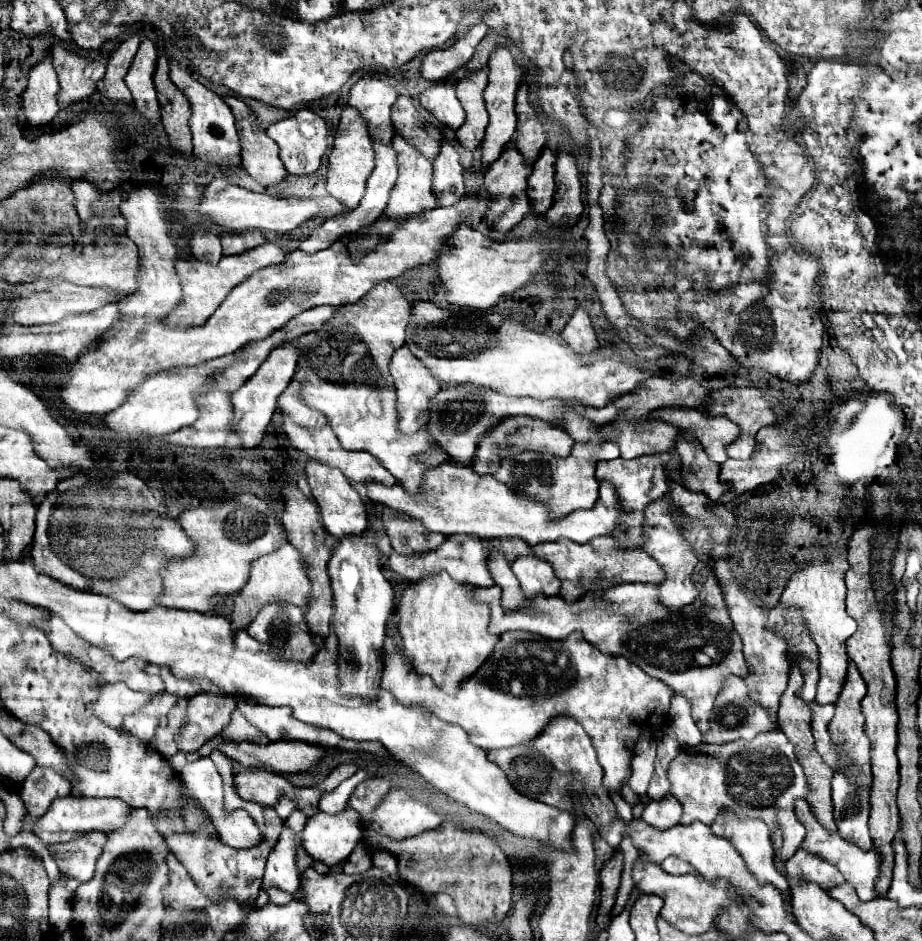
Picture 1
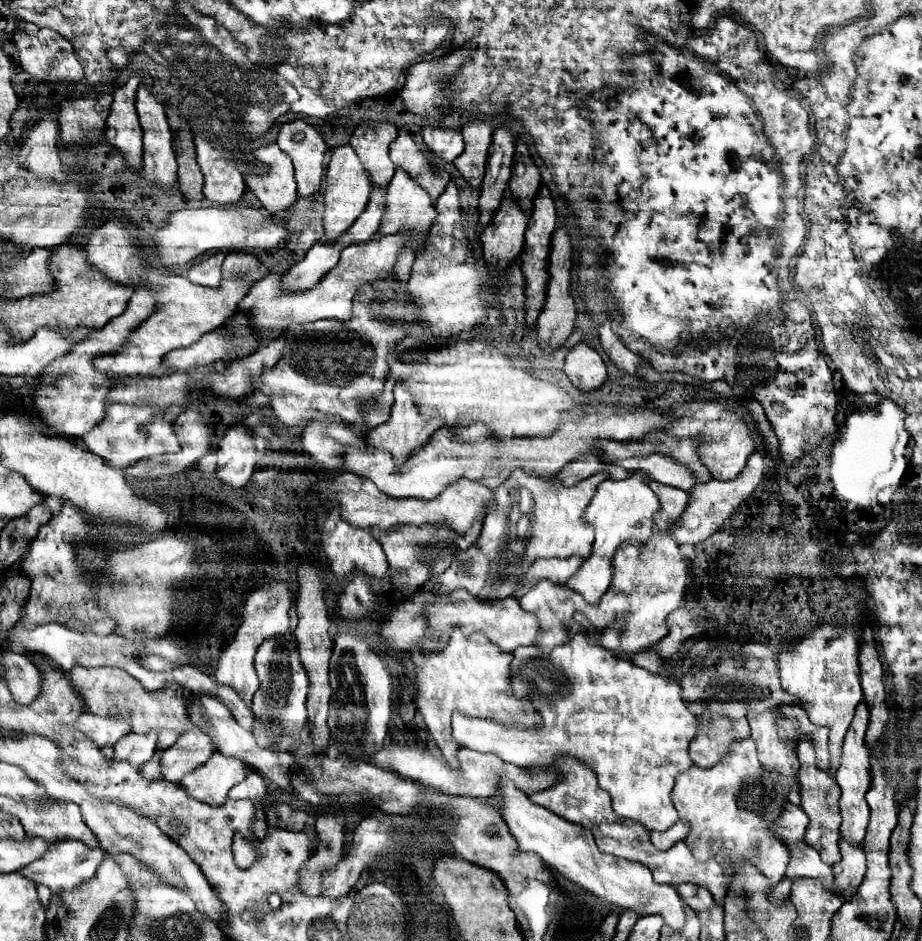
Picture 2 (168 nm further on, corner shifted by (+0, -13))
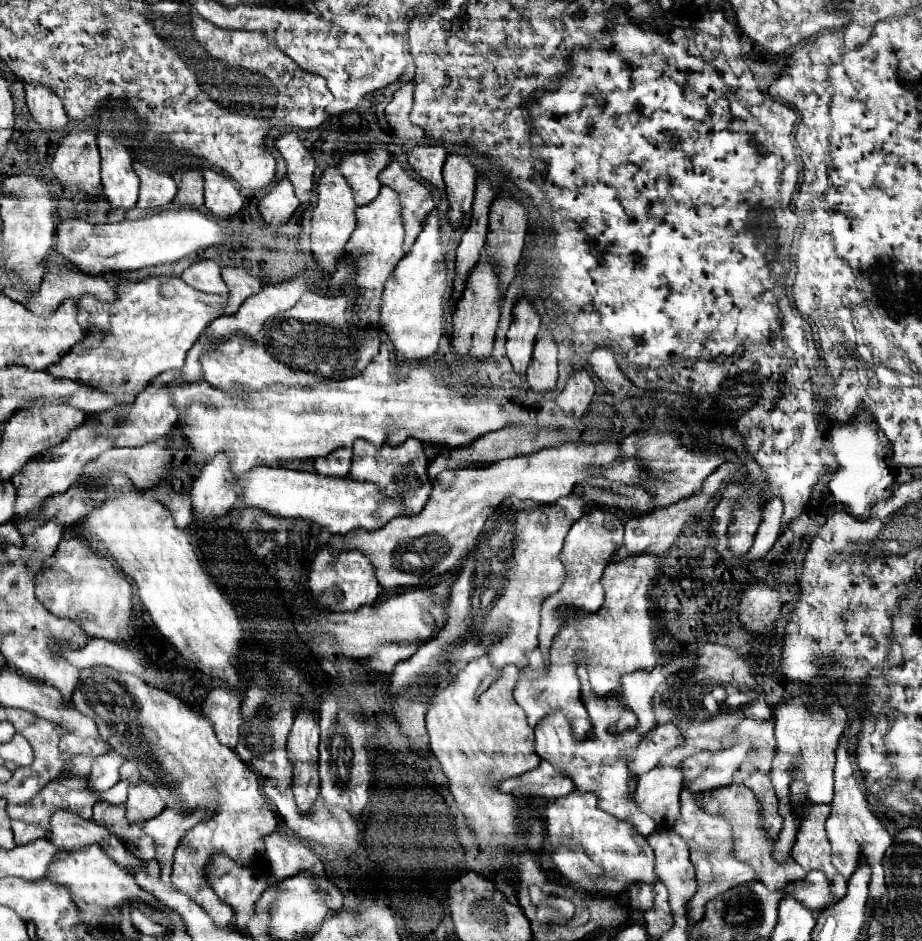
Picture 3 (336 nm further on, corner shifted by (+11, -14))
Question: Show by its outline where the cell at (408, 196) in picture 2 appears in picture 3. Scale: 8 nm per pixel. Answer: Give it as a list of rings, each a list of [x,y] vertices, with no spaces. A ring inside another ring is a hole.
[[[381,188],[379,196],[355,210],[355,232],[351,234],[345,252],[355,254],[353,266],[355,266],[355,284],[357,284],[357,304],[353,312],[353,326],[367,328],[375,326],[379,322],[379,306],[381,306],[381,294],[387,278],[395,270],[397,262],[403,258],[403,222],[401,222],[401,206],[397,200],[397,192],[391,188]]]

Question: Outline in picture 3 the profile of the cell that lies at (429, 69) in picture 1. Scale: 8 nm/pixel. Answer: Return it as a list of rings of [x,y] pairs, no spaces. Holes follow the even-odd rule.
[[[407,82],[395,92],[393,100],[387,104],[385,118],[399,138],[405,138],[411,142],[421,142],[423,140],[421,128],[413,126],[409,120],[411,106],[413,106],[413,82]]]

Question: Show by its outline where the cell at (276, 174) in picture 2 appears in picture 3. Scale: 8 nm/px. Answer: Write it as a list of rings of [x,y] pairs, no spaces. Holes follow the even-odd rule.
[[[281,180],[261,202],[259,202],[259,212],[261,218],[273,226],[279,228],[281,224],[289,222],[291,216],[295,214],[299,206],[299,200],[295,198],[293,184],[289,180]]]

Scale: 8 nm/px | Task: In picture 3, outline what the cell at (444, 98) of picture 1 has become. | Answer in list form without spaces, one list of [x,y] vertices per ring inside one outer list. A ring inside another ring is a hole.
[[[425,144],[425,146],[415,146],[409,154],[407,160],[411,164],[411,168],[427,182],[431,182],[437,190],[445,190],[443,178],[441,178],[441,170],[445,164],[447,152],[443,146],[439,144]]]

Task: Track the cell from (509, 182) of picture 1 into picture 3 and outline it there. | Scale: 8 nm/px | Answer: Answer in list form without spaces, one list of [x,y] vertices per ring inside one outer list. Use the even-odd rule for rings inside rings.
[[[483,258],[477,264],[477,268],[469,274],[467,288],[453,312],[453,330],[451,330],[451,352],[453,354],[469,356],[473,360],[487,360],[491,356],[495,330],[499,322],[499,298],[501,298],[501,288],[499,288],[495,268],[491,268],[491,262]]]

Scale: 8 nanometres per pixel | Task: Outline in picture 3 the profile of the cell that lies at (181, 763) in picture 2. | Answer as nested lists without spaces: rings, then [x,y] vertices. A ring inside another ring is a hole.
[[[141,782],[141,786],[129,788],[129,798],[125,802],[125,808],[127,808],[127,820],[139,824],[157,816],[163,810],[163,800],[155,796],[155,788],[151,784]]]

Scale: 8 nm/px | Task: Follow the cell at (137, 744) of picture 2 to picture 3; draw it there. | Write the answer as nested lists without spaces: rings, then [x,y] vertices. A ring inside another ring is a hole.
[[[115,750],[95,758],[93,768],[87,776],[87,782],[89,782],[87,786],[91,790],[109,790],[111,786],[115,786],[119,782],[119,768],[123,762],[125,758]]]

